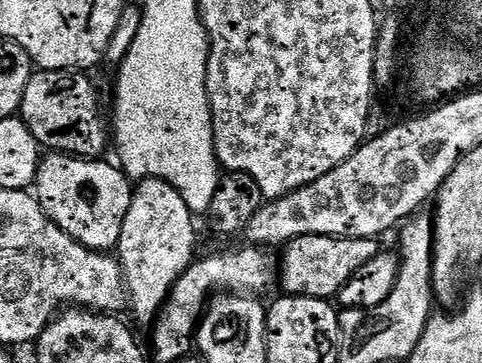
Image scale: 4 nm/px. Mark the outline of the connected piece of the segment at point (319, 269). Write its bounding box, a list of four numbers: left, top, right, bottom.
[281,236,380,300]

